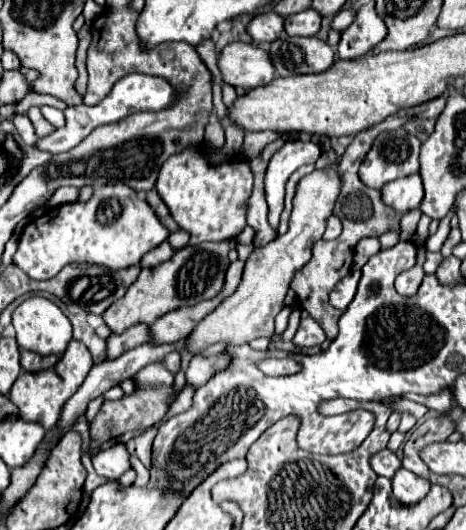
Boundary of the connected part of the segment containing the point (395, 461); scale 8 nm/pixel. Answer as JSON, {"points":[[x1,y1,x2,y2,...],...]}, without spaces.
{"points":[[382,450,378,454,372,456,372,468,378,476,384,476,384,478,394,478,396,470,402,466,400,458,392,452,392,450]]}

